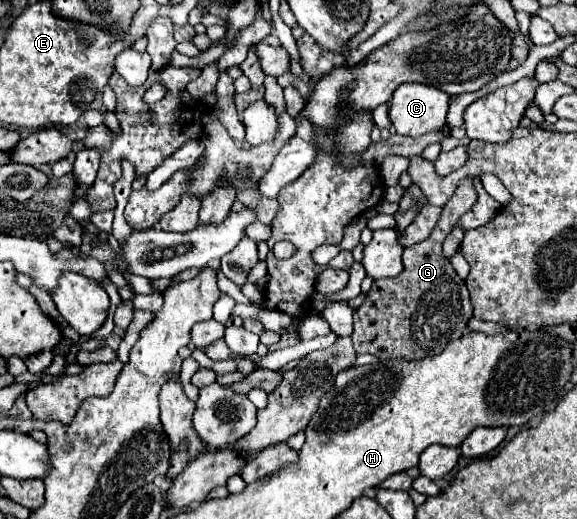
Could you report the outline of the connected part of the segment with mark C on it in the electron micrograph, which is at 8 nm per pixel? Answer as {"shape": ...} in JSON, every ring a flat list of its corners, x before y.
{"shape":[[401,84,393,92,389,118,403,136,421,136,445,124,449,96,435,86]]}

